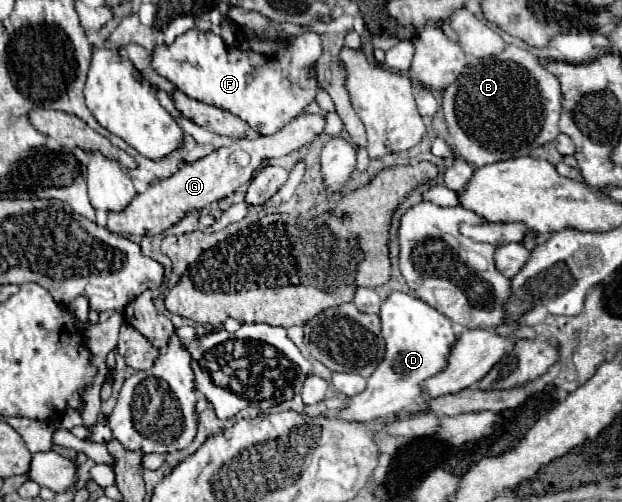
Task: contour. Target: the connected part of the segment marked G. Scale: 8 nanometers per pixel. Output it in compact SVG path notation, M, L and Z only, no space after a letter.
M303 113L295 117L289 125L285 125L281 131L265 137L259 135L255 139L235 139L229 145L213 151L211 155L183 165L173 177L161 179L147 187L145 193L137 195L129 209L125 213L109 213L107 229L113 233L125 233L125 235L159 235L167 231L169 227L177 225L187 213L199 211L211 203L221 201L223 197L231 195L237 187L251 181L253 171L261 167L263 159L271 157L283 157L293 151L297 151L303 145L309 145L317 135L321 135L325 129L325 115L321 113Z

